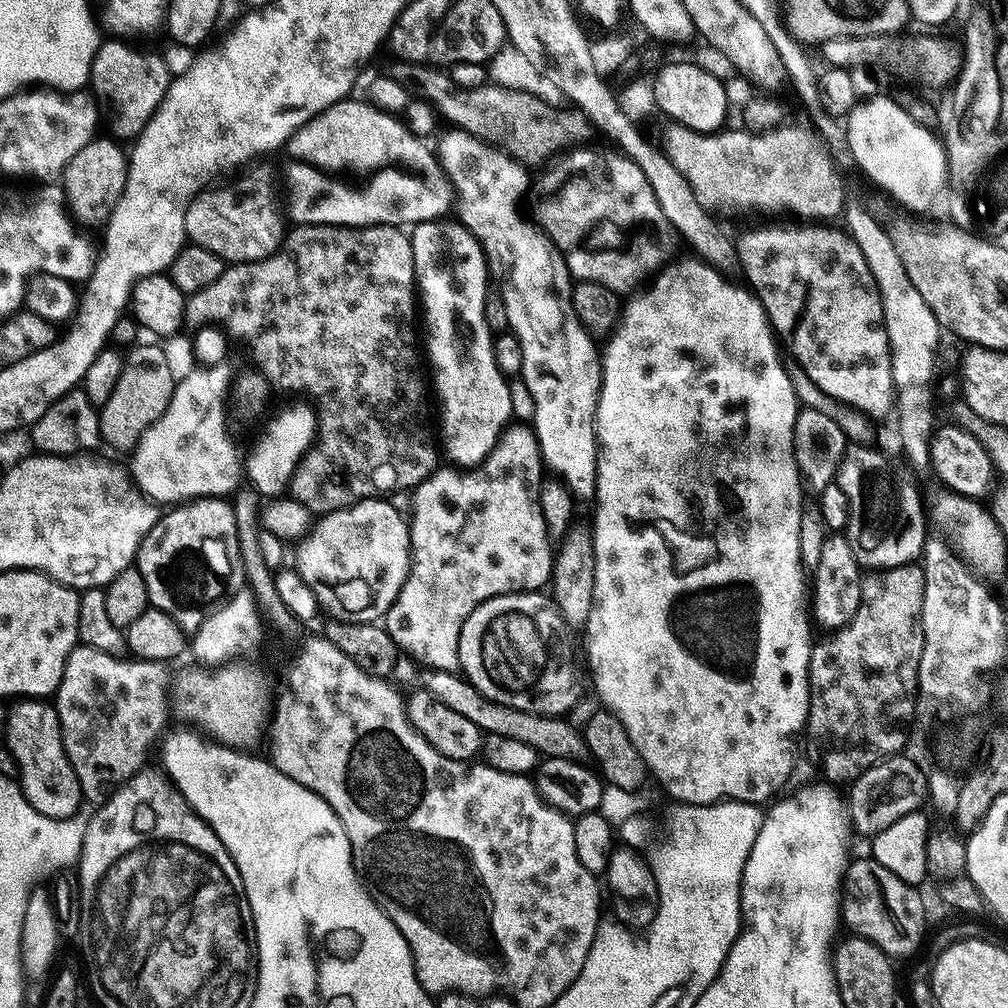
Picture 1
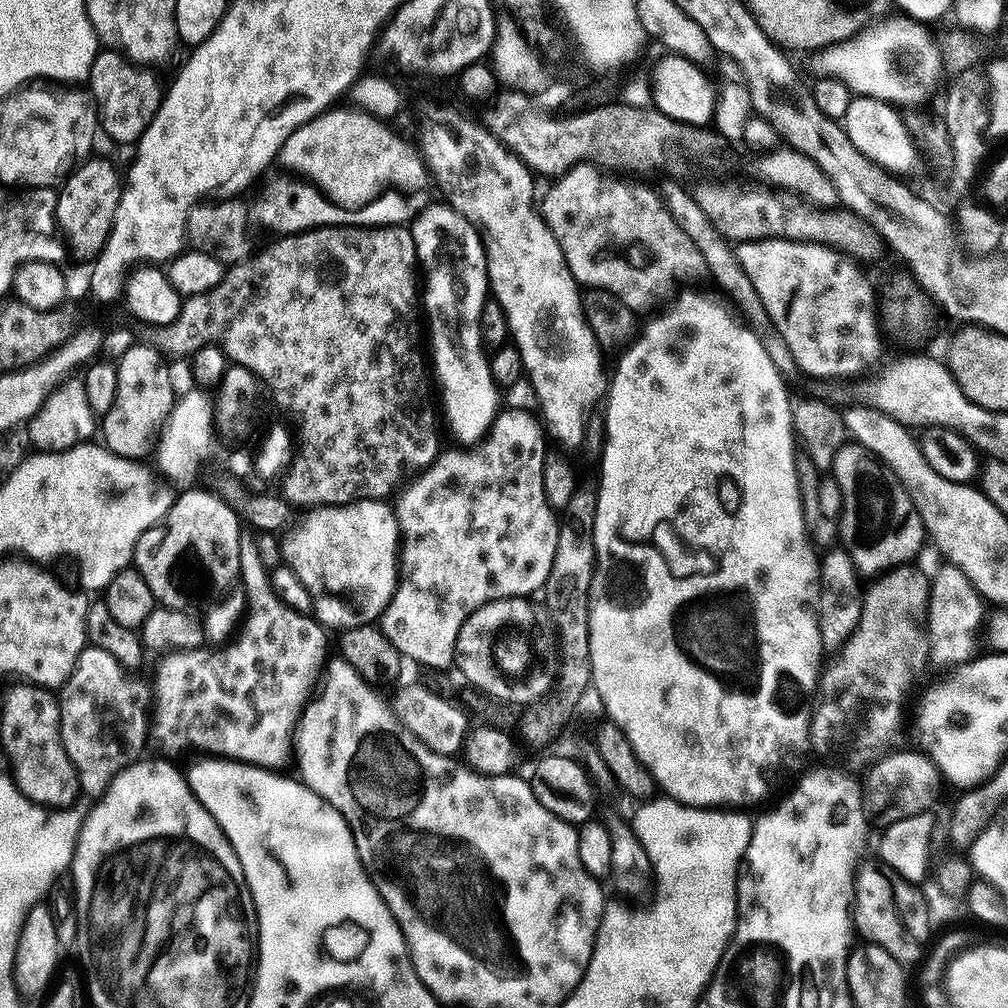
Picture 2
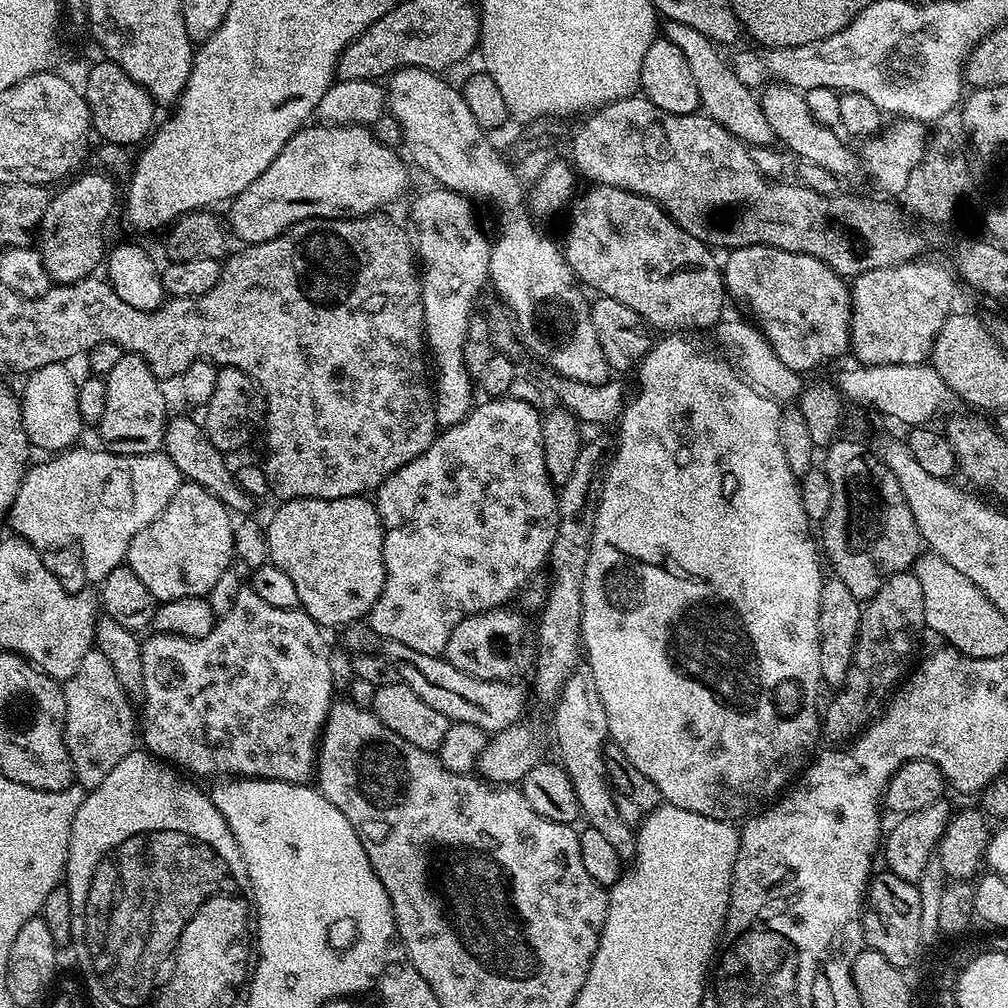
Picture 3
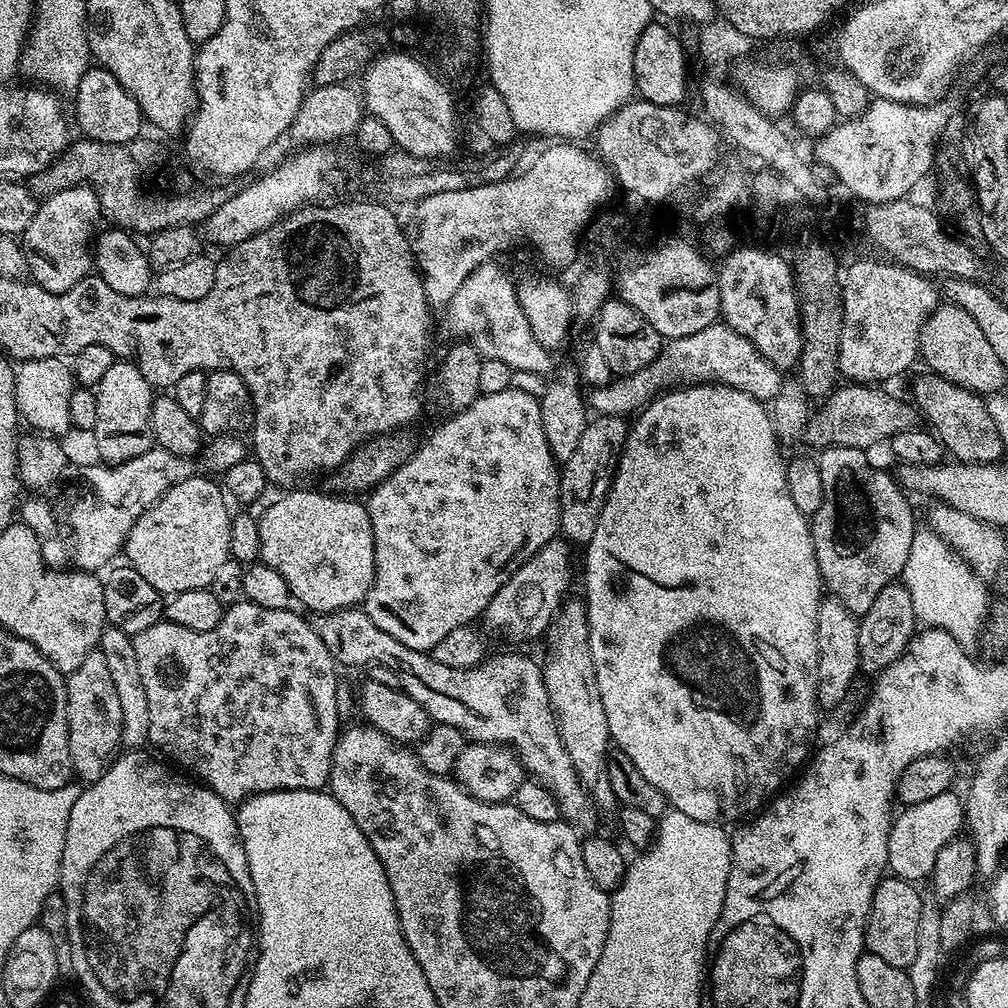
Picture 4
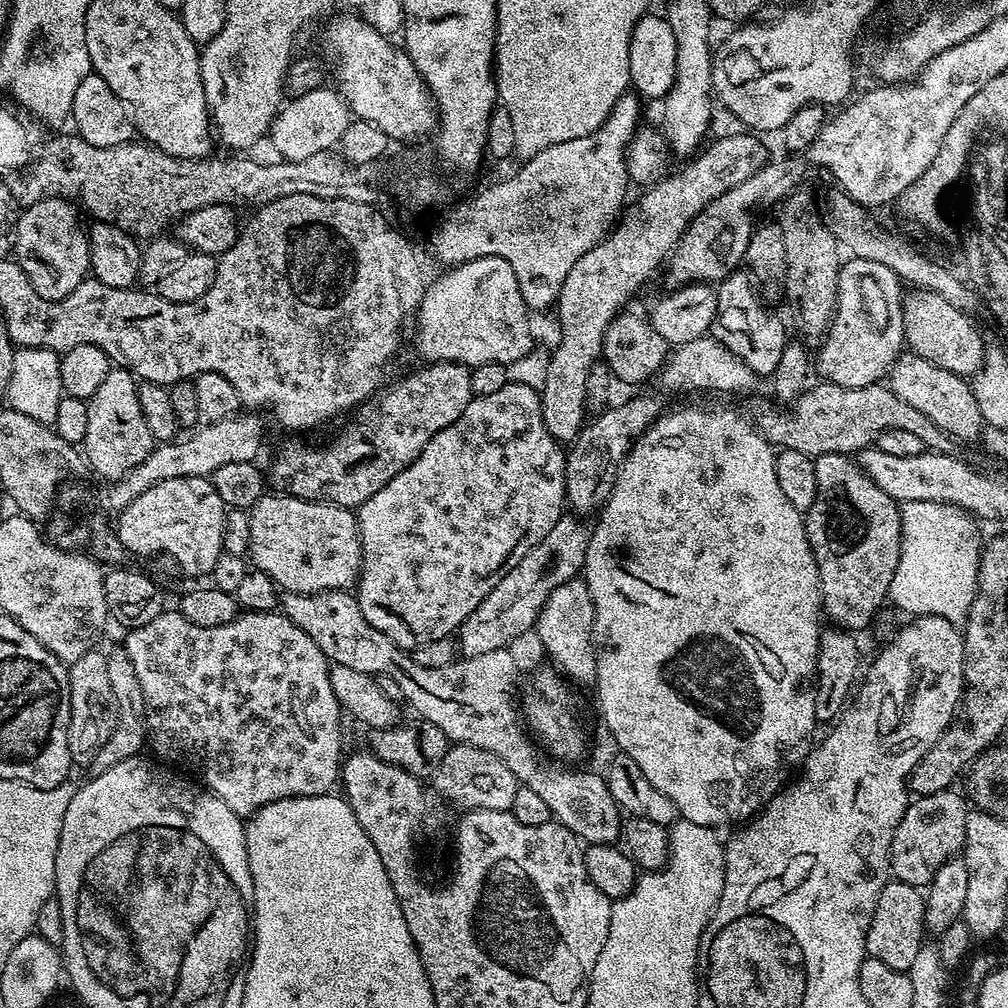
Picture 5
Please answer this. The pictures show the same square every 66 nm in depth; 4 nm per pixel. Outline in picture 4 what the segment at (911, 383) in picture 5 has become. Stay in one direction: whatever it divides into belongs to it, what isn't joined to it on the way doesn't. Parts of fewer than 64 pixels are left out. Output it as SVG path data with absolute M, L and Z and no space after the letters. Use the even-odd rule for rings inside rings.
M925 375L917 378L916 385L912 388L911 399L919 415L923 419L925 416L933 424L931 427L934 429L934 435L940 441L945 453L961 464L997 463L1004 456L1002 454L1006 452L1006 447L997 427L994 426L993 419L987 413L985 397L964 389L944 377Z

